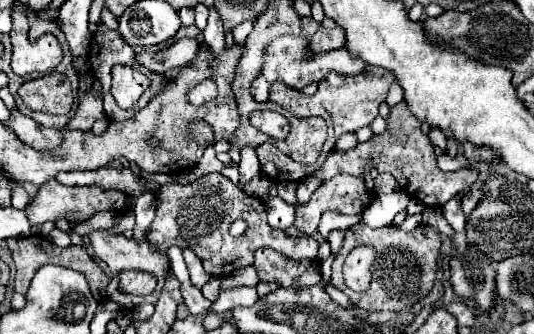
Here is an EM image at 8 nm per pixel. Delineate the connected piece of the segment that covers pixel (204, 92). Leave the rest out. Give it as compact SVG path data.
M206 80L206 82L200 82L194 90L190 90L190 102L202 104L202 102L208 102L210 98L214 98L214 94L216 94L214 82Z

